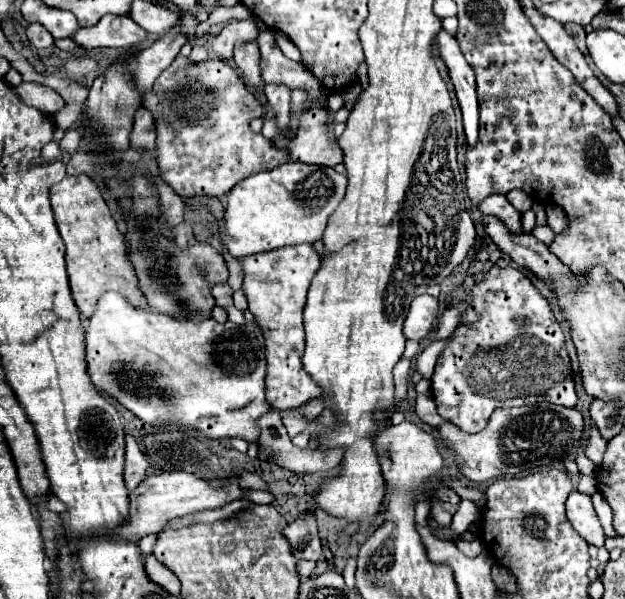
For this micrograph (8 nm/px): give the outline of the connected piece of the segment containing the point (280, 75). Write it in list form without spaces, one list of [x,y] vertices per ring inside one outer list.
[[[264,30],[258,34],[258,46],[260,46],[260,70],[266,80],[266,84],[284,84],[290,90],[306,90],[308,100],[322,100],[326,94],[320,88],[320,82],[308,72],[300,62],[288,60],[280,48],[274,42],[274,34],[270,30]]]

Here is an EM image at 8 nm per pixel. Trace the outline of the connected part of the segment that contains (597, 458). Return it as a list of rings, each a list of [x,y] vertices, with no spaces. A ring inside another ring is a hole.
[[[592,428],[590,438],[588,438],[588,446],[584,450],[586,458],[590,458],[596,466],[602,466],[602,454],[606,450],[606,440],[600,436],[600,432],[596,428]]]

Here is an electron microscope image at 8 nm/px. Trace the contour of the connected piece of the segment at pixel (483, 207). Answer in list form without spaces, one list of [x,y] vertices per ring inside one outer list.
[[[492,194],[492,196],[484,198],[484,200],[478,204],[478,208],[480,208],[482,214],[492,214],[492,216],[500,218],[510,232],[514,232],[514,234],[520,234],[520,232],[522,232],[520,212],[506,200],[506,196]]]

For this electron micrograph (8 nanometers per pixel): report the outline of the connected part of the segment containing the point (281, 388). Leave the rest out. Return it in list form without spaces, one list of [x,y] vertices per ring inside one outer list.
[[[300,244],[244,256],[238,258],[238,262],[244,272],[242,290],[248,298],[250,312],[256,316],[266,338],[266,400],[274,408],[286,410],[320,396],[320,388],[312,384],[312,378],[302,370],[300,364],[300,356],[304,352],[302,310],[312,278],[322,264],[318,254],[310,244]]]

